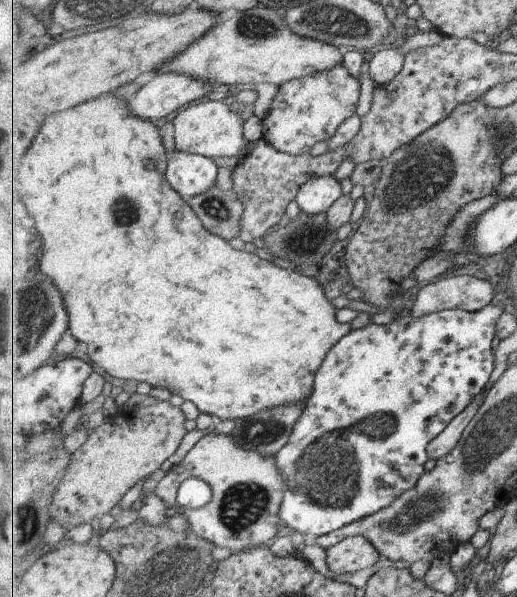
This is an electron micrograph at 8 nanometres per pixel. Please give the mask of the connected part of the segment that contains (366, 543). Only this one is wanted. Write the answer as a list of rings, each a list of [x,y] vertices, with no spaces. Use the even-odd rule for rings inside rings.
[[[354,536],[327,549],[328,567],[334,573],[354,573],[376,565],[382,556],[374,544],[364,536]]]

